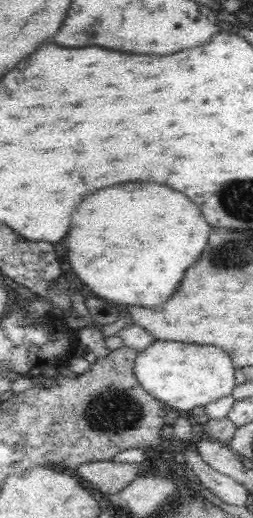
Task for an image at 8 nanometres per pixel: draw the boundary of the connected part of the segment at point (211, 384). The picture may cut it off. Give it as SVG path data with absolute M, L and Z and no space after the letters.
M152 341L150 346L137 354L133 372L140 387L152 398L186 416L196 406L205 406L219 398L231 396L235 386L234 366L230 358L212 345Z

